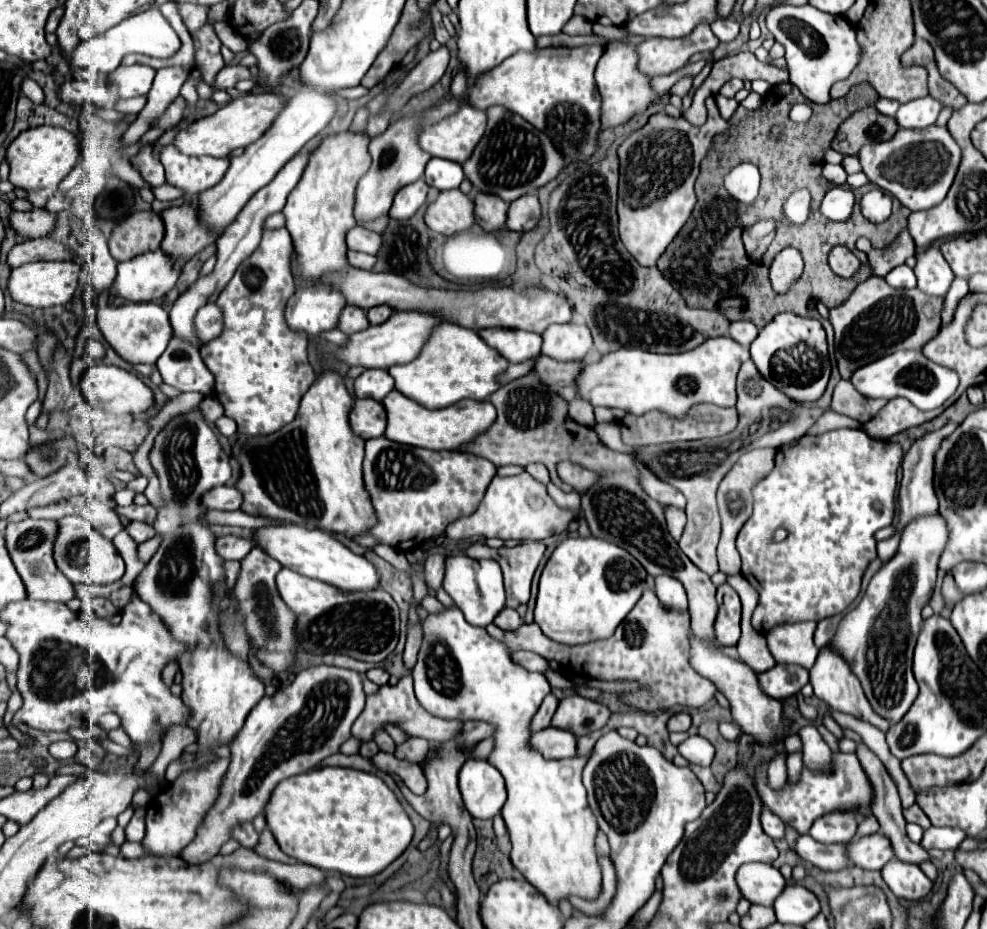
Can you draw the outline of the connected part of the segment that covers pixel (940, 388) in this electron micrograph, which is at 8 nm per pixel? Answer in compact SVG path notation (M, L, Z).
M913 350L913 352L895 352L895 354L889 354L881 360L871 362L863 368L857 368L851 374L849 382L857 388L859 394L863 394L867 398L891 400L897 396L905 396L919 410L935 410L949 396L953 396L953 392L959 386L959 376L955 370L941 368L939 364L925 358L919 350Z

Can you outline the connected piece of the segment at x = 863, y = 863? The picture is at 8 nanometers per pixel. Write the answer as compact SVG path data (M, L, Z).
M880 833L849 842L849 858L863 870L881 870L894 857L890 841Z

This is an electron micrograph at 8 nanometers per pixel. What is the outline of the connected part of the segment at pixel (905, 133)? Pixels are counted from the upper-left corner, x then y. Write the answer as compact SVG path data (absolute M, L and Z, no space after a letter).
M929 126L923 130L899 130L891 140L865 144L859 162L869 182L895 196L909 210L929 210L945 200L961 162L961 150L947 128Z

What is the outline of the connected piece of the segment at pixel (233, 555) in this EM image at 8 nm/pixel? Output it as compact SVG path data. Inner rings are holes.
M221 536L215 540L215 550L223 560L243 560L253 548L253 542L239 536Z

